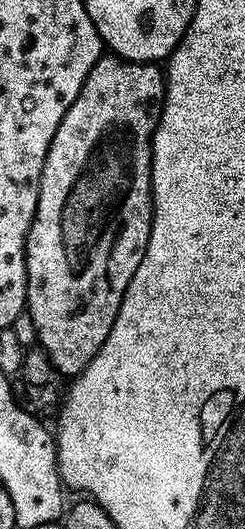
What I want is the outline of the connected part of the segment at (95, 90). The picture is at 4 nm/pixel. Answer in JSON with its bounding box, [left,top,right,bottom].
[24,56,165,378]

